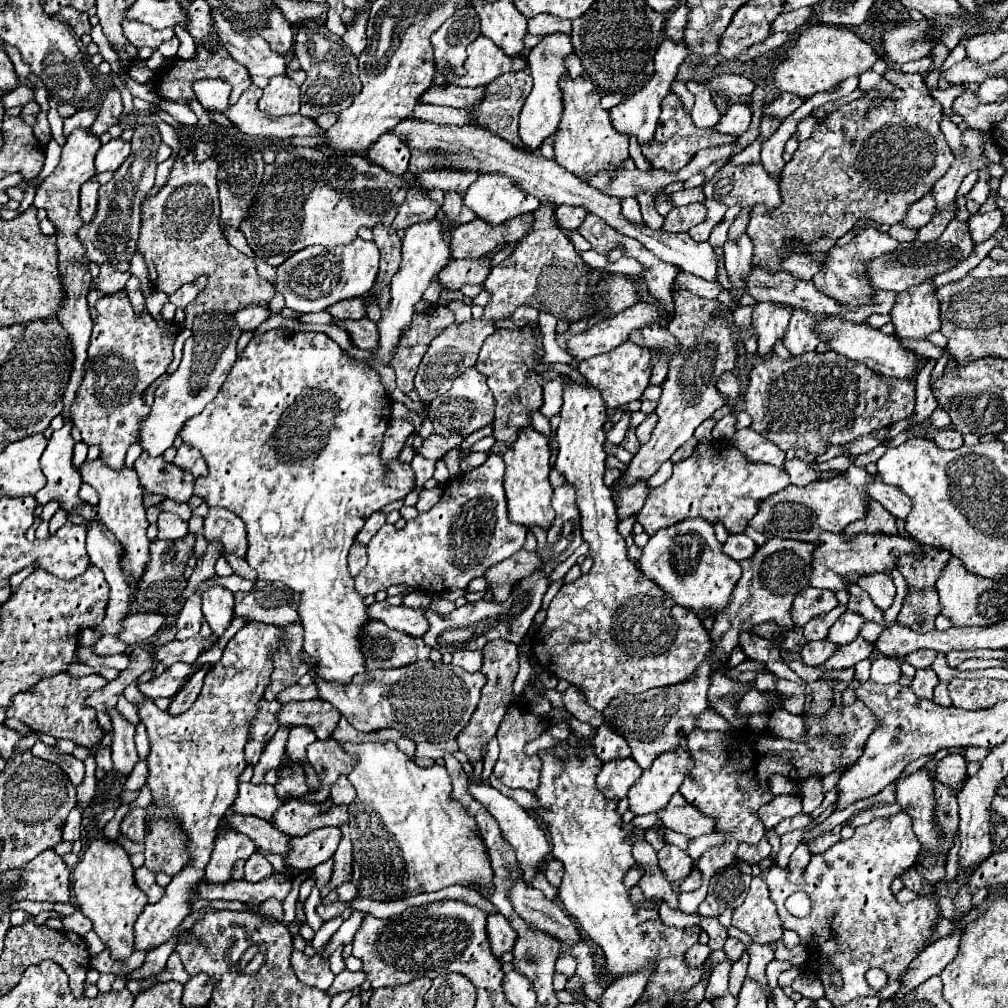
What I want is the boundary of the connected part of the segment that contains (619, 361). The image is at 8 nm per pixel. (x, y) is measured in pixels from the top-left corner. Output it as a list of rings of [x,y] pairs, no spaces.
[[[625,341],[609,353],[581,361],[577,369],[581,371],[583,377],[587,377],[591,381],[591,385],[601,389],[607,407],[621,407],[623,403],[639,399],[641,393],[645,391],[645,387],[649,385],[649,377],[651,377],[649,361],[651,361],[649,349],[643,349],[643,347],[635,345],[633,341]]]

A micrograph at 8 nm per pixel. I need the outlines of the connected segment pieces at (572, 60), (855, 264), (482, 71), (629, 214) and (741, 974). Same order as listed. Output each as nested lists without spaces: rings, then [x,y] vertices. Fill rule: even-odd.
[[[573,53],[565,60],[565,66],[569,71],[569,75],[572,79],[575,79],[582,75],[583,67],[580,59]]]
[[[863,229],[857,237],[853,237],[853,241],[849,245],[845,245],[845,247],[835,245],[829,249],[825,269],[813,277],[813,283],[817,289],[821,289],[821,293],[833,297],[843,307],[855,309],[861,305],[871,305],[877,289],[873,289],[873,285],[869,285],[869,281],[865,281],[865,269],[869,269],[869,261],[873,257],[881,257],[885,253],[891,253],[893,249],[897,249],[897,245],[899,243],[883,231]]]
[[[479,35],[473,43],[467,45],[467,59],[463,63],[463,69],[465,75],[453,75],[451,69],[445,69],[445,79],[461,87],[477,87],[487,85],[503,73],[523,71],[527,69],[527,63],[517,57],[505,55],[491,39]]]
[[[629,197],[629,199],[621,199],[621,207],[623,207],[623,215],[633,221],[635,225],[641,225],[643,223],[643,217],[641,217],[641,205],[635,197]]]
[[[747,951],[737,959],[737,963],[733,963],[731,967],[731,973],[729,973],[729,993],[737,997],[743,981],[745,981],[745,975],[747,975],[747,965],[749,965],[749,955]]]

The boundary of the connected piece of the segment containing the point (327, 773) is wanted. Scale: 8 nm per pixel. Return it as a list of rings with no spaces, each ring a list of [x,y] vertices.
[[[329,737],[325,741],[315,741],[313,745],[309,745],[307,761],[313,765],[313,769],[315,769],[319,781],[321,781],[321,789],[298,799],[316,803],[322,802],[329,797],[331,785],[341,775],[347,775],[349,769],[353,769],[353,765],[357,763],[357,757],[345,753],[343,743],[337,743],[333,737]]]

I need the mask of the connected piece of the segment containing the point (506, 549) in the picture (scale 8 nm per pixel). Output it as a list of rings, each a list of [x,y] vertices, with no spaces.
[[[489,453],[483,465],[465,473],[461,479],[449,481],[443,489],[439,503],[433,505],[429,511],[421,513],[417,519],[407,521],[403,529],[395,529],[393,525],[383,525],[367,545],[369,561],[355,577],[357,593],[367,597],[391,585],[407,585],[415,591],[425,591],[425,593],[443,593],[445,589],[467,589],[471,579],[483,577],[485,569],[517,553],[525,543],[527,529],[507,519],[503,471],[505,465],[501,453]]]

